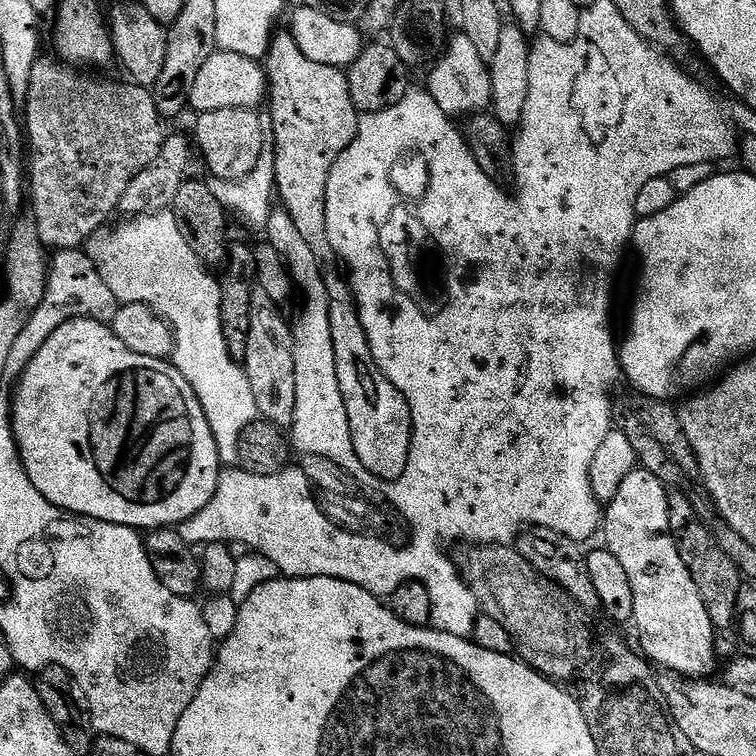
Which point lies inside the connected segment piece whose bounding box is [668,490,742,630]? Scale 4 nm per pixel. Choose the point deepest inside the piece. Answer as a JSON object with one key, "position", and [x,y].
{"position":[718,582]}

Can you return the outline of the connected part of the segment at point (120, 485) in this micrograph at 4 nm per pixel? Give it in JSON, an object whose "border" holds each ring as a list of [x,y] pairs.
{"border":[[[78,316],[75,319],[65,320],[59,325],[45,344],[26,366],[24,373],[14,385],[12,396],[12,429],[16,440],[16,450],[20,460],[24,463],[26,474],[30,482],[34,482],[34,490],[42,494],[54,506],[73,512],[76,516],[89,516],[102,522],[121,524],[127,528],[137,530],[155,530],[159,527],[179,526],[188,520],[193,513],[208,504],[214,490],[216,480],[184,480],[188,472],[188,459],[196,448],[196,436],[208,436],[208,423],[204,417],[202,406],[186,378],[177,370],[175,364],[164,358],[146,358],[146,354],[134,354],[123,344],[103,319],[89,319],[87,316]]]}

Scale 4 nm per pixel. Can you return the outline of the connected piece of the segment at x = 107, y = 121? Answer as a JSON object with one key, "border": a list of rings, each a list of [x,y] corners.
{"border":[[[41,55],[34,66],[29,94],[22,105],[22,127],[30,157],[26,180],[31,196],[33,192],[30,216],[45,249],[79,249],[102,228],[108,215],[119,209],[120,199],[134,176],[159,156],[166,131],[160,125],[162,115],[149,89],[123,79],[99,80],[96,76],[87,76],[84,73],[87,71],[79,67],[49,56]]]}

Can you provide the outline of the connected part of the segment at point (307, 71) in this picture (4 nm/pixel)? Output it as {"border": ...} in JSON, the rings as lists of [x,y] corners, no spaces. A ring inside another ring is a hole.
{"border":[[[277,31],[268,45],[266,57],[266,75],[269,86],[267,95],[272,100],[270,108],[274,138],[276,139],[278,176],[278,200],[284,203],[284,208],[292,212],[291,219],[296,222],[300,235],[318,234],[318,226],[326,222],[326,165],[330,166],[348,149],[350,142],[360,129],[360,116],[354,102],[350,98],[348,77],[341,69],[334,66],[322,66],[322,62],[310,62],[302,50],[298,50],[298,42],[294,42],[291,31]]]}

